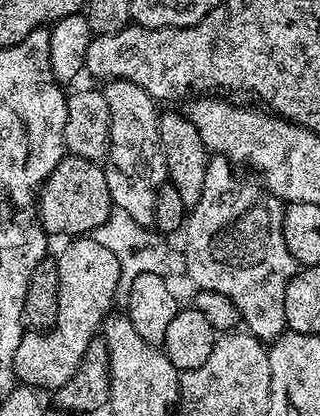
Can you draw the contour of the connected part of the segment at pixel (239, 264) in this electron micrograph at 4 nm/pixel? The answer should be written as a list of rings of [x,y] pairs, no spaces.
[[[211,158],[208,173],[204,173],[204,193],[200,193],[200,201],[189,208],[184,224],[186,275],[195,283],[193,286],[197,290],[224,293],[224,297],[238,306],[239,316],[266,315],[270,311],[270,291],[280,293],[288,289],[296,264],[288,253],[288,245],[284,245],[282,200],[266,190],[257,178],[241,175],[238,171],[241,170],[236,169],[228,159]]]

